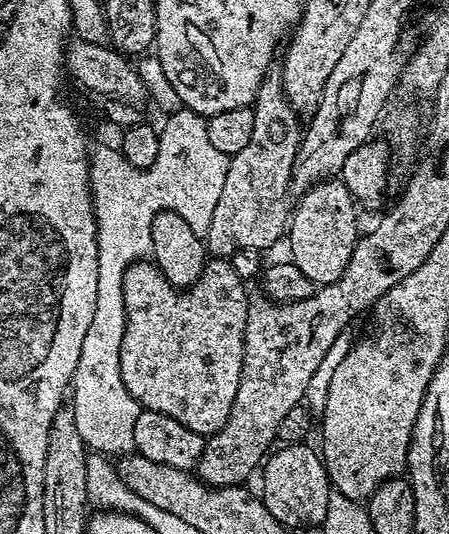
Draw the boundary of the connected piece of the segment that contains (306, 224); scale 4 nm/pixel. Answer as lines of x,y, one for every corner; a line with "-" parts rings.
331,177
313,183
311,191
303,196
300,204
295,204
290,215
290,226
286,231
286,243
292,246
291,262
296,263
302,271
316,285
333,283
342,277
346,265
350,265
350,257
356,248
358,230
356,231
356,207
348,187
339,178

